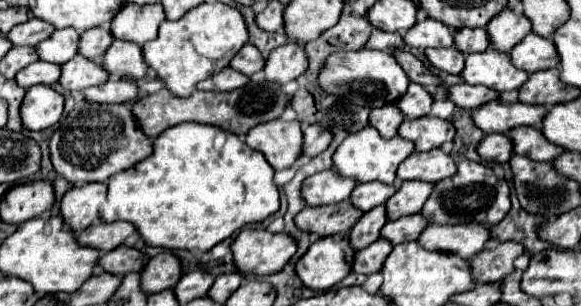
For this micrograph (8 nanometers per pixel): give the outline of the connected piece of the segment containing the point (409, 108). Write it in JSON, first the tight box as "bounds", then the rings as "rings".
{"bounds":[396,82,432,118],"rings":[[[412,82],[408,86],[408,92],[396,104],[398,104],[398,108],[402,110],[402,114],[406,118],[420,118],[420,116],[428,116],[430,114],[432,96],[420,84]]]}

